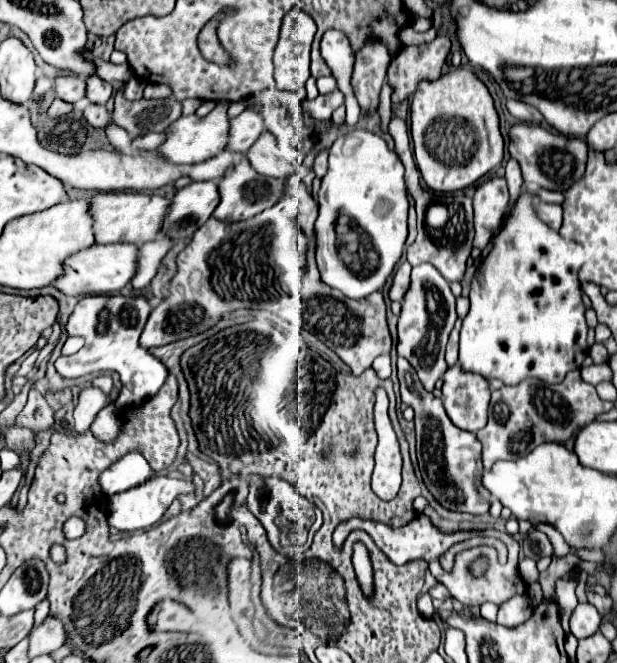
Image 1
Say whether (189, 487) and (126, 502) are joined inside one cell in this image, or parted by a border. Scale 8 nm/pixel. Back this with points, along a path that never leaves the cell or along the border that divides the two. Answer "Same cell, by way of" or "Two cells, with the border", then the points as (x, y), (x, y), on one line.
Same cell, by way of (160, 483), (149, 503)

